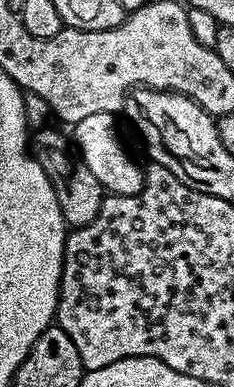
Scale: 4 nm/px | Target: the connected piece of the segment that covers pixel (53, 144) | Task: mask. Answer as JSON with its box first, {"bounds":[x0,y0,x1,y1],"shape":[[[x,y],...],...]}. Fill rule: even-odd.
{"bounds":[30,128,106,229],"shape":[[[41,128],[39,130],[41,133],[37,137],[35,134],[30,149],[36,161],[46,171],[46,175],[54,187],[65,226],[77,229],[90,223],[94,219],[94,215],[98,215],[98,207],[102,207],[106,190],[102,187],[102,183],[98,183],[97,177],[91,173],[90,167],[86,167],[84,160],[74,152],[69,134],[67,137],[66,134],[59,133],[56,129],[48,128]]]}

